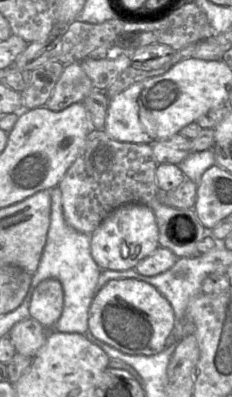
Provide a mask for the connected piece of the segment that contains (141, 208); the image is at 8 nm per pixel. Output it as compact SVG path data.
M129 203L113 210L90 235L91 255L101 270L131 270L159 246L153 211L145 205Z

